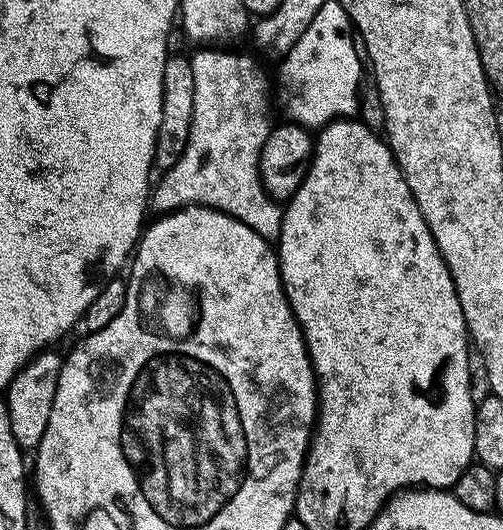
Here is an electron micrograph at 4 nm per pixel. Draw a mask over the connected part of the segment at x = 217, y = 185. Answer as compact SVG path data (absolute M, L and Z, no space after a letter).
M199 50L196 56L190 57L193 66L193 82L197 82L197 106L193 106L193 130L189 134L189 142L185 146L185 154L181 154L181 162L177 162L177 166L173 166L173 170L162 173L163 181L156 183L153 188L153 195L149 201L152 209L156 208L156 213L170 214L179 212L182 208L212 208L218 212L229 214L233 218L237 218L237 222L241 222L245 226L249 226L249 230L257 230L257 234L261 234L261 238L278 242L281 238L281 230L283 229L283 213L280 201L274 200L268 192L263 188L263 179L261 178L261 170L259 169L259 159L263 153L265 142L269 142L269 134L273 127L271 121L271 104L273 108L273 100L267 95L272 95L273 88L267 85L267 76L259 69L259 64L251 56L238 56L235 52L209 52L213 50Z

